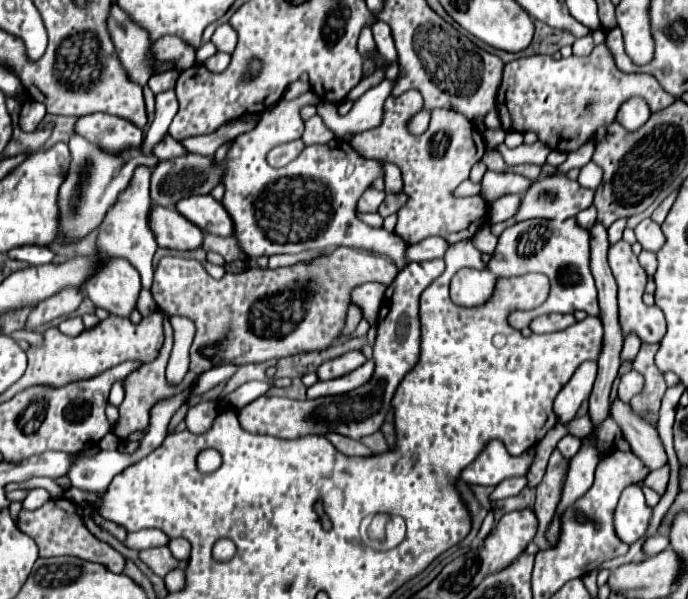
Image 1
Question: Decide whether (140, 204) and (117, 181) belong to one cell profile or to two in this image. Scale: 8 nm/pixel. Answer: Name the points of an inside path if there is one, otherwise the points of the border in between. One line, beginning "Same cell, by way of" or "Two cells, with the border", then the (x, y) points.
Two cells, with the border (97, 230), (105, 218), (106, 212), (114, 205), (114, 202), (117, 202), (122, 190), (129, 186), (134, 170), (141, 165), (149, 166), (152, 169)

